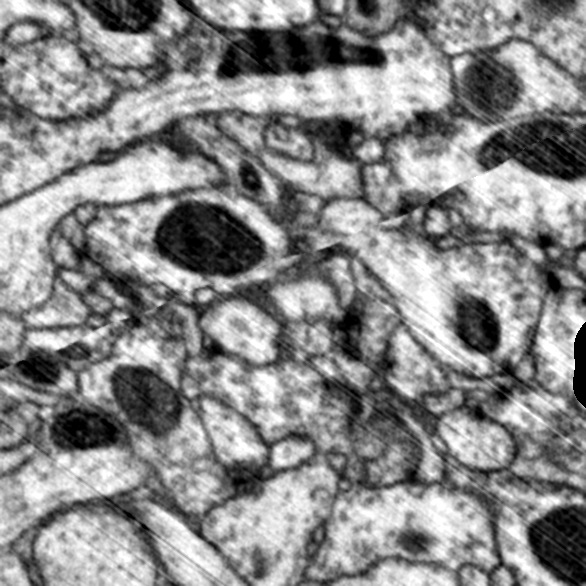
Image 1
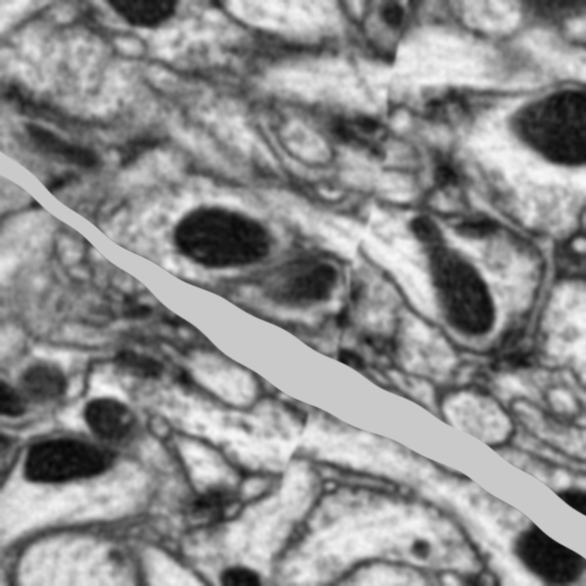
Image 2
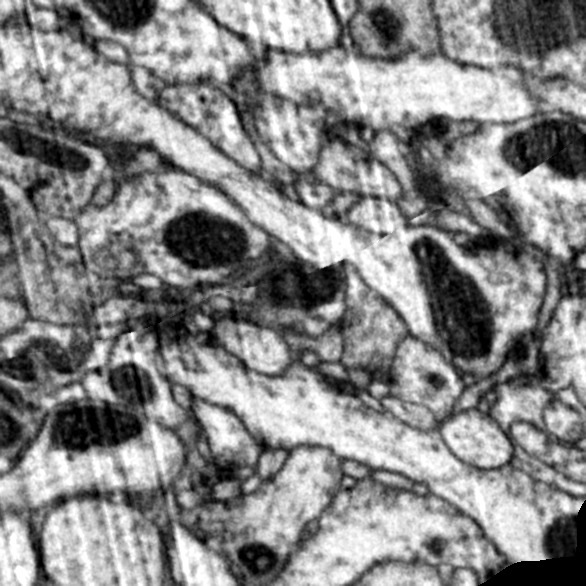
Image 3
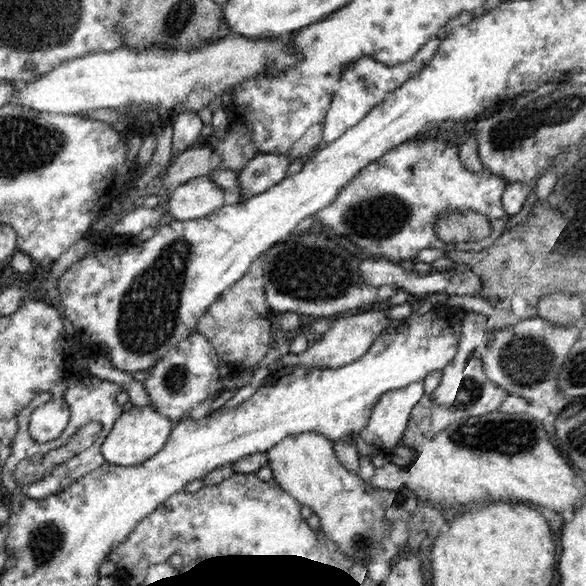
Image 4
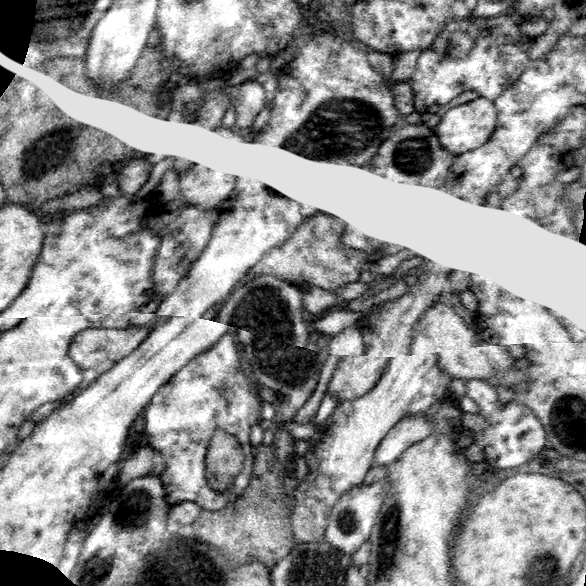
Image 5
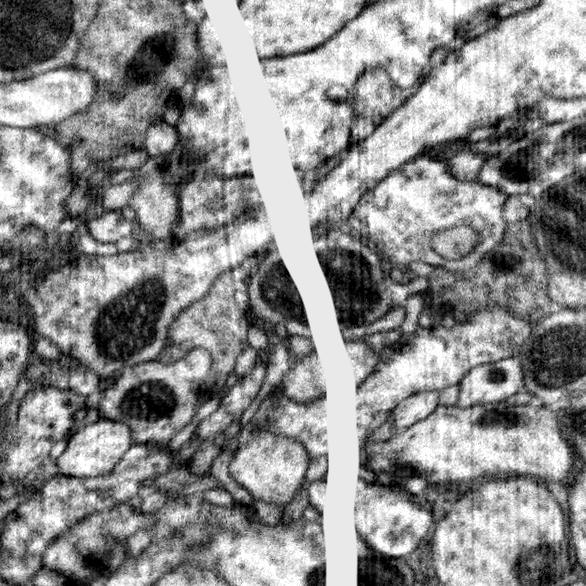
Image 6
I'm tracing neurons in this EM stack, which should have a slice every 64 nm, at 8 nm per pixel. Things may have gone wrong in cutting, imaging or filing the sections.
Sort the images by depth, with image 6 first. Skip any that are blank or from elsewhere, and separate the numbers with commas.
6, 5, 4, 3, 2, 1

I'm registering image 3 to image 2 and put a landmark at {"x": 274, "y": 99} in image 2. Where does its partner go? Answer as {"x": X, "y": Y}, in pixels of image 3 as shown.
{"x": 258, "y": 101}

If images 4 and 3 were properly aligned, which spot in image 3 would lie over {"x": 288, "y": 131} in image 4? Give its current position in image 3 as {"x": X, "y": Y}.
{"x": 289, "y": 151}

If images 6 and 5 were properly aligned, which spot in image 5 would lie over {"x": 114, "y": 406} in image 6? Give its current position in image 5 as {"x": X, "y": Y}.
{"x": 424, "y": 131}

